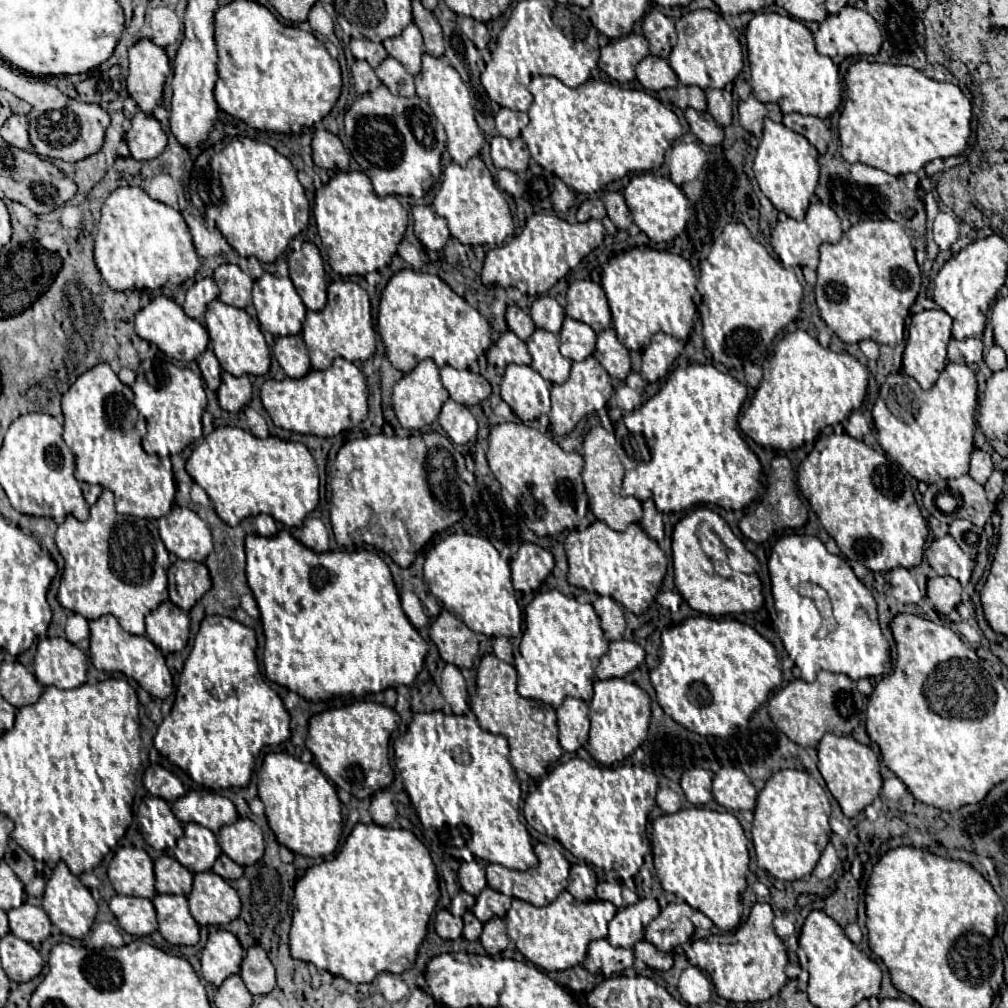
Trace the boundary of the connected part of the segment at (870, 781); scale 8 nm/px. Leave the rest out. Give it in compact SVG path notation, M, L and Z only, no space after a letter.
M825 734L817 746L817 756L819 756L819 772L825 778L825 784L829 792L835 796L839 802L841 810L845 816L853 818L859 812L863 812L865 806L869 806L881 792L881 774L879 774L879 758L877 754L857 742L851 736L835 736L835 734Z

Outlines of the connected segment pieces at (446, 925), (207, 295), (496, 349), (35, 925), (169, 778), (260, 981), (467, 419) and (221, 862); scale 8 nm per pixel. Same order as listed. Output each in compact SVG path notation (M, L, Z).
M441 908L435 916L435 930L443 940L455 940L463 934L463 920L455 918L449 910Z
M203 278L187 290L187 300L183 304L183 310L187 316L203 322L207 304L213 302L217 296L219 296L219 290L217 290L217 284L213 282L213 278Z
M509 330L489 348L487 360L493 366L505 368L509 364L531 364L531 354L527 352L527 344Z
M23 902L19 908L9 910L9 928L13 934L17 934L17 938L25 938L25 942L29 942L29 944L39 944L51 936L49 916L45 914L45 910L41 906L33 906L29 902Z
M151 764L144 772L143 785L153 796L165 798L167 802L177 800L181 794L185 794L185 788L181 780L167 768L159 764Z
M251 946L241 964L241 978L251 994L269 994L275 988L275 968L261 946Z
M451 398L441 408L439 424L455 444L467 444L477 436L477 420L473 414L467 410L467 406Z
M221 854L217 858L217 862L213 864L213 872L219 874L221 878L225 878L225 880L237 880L237 878L243 876L243 866L239 866L237 862L233 862L229 856Z

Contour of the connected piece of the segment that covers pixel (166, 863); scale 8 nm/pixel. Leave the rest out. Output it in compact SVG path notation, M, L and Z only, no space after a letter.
M159 856L155 860L155 888L159 894L187 896L191 892L191 882L193 874L175 858Z

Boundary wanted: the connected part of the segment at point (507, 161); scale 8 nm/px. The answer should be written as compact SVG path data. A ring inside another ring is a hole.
M495 136L491 140L491 158L493 158L495 168L525 172L531 156L529 156L529 150L521 138L509 140L505 136Z

